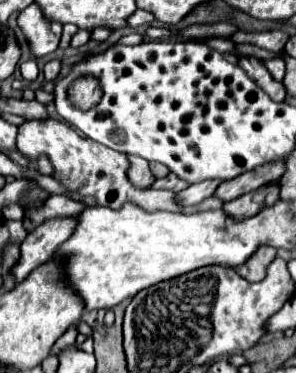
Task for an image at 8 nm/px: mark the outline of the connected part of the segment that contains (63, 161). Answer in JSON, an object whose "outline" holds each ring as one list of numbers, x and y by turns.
{"outline":[[47,119,47,121,25,121,19,125,19,135,17,135,17,149,31,157,31,159,39,159,41,155,47,155,55,167,55,179,65,185,71,191,77,191,81,195,91,195,97,199,99,205,105,207,115,207,119,209,123,203,133,201,133,203,141,203,145,207,145,211,181,211,181,213,197,213,197,211,207,211,207,209,221,209,223,201,217,197,209,197,199,205,191,205,191,207,183,207,177,205,175,201,175,193,165,191,165,193,157,193,155,189,135,189,129,181,127,181,127,167,129,167,129,159,119,153,119,151,111,151,105,145,99,145,97,141,91,141,87,137,81,137,75,129,71,129,67,123,63,121,55,121,55,119]]}

